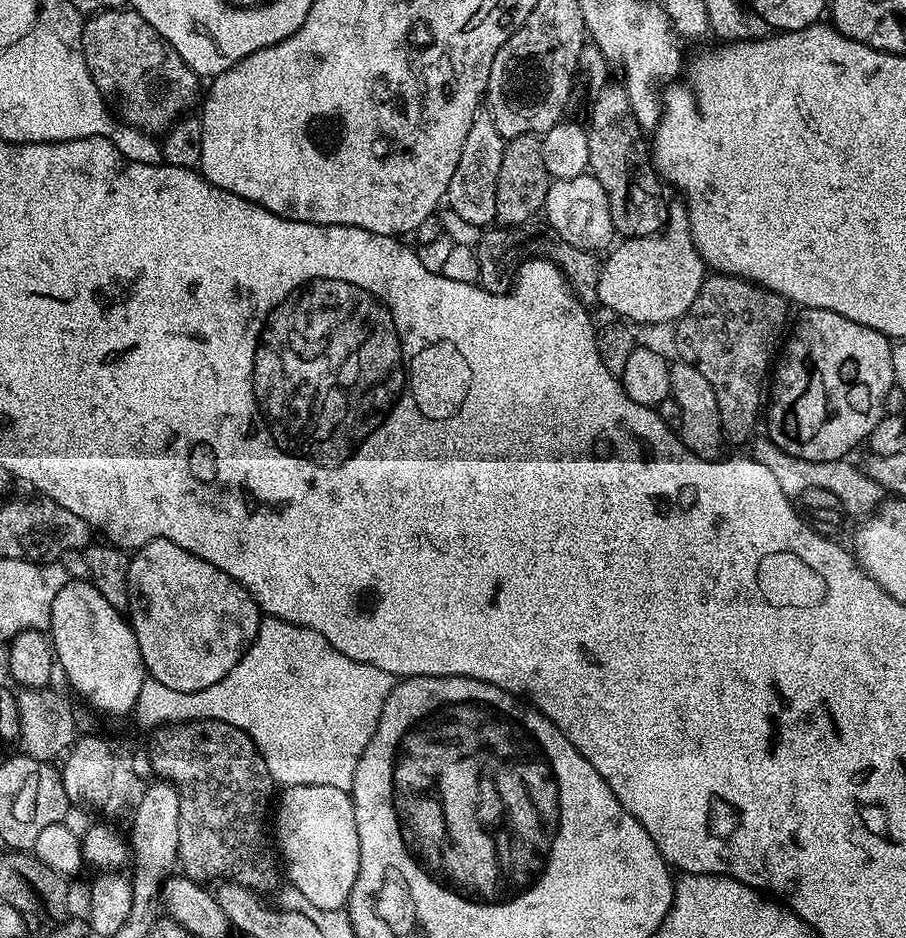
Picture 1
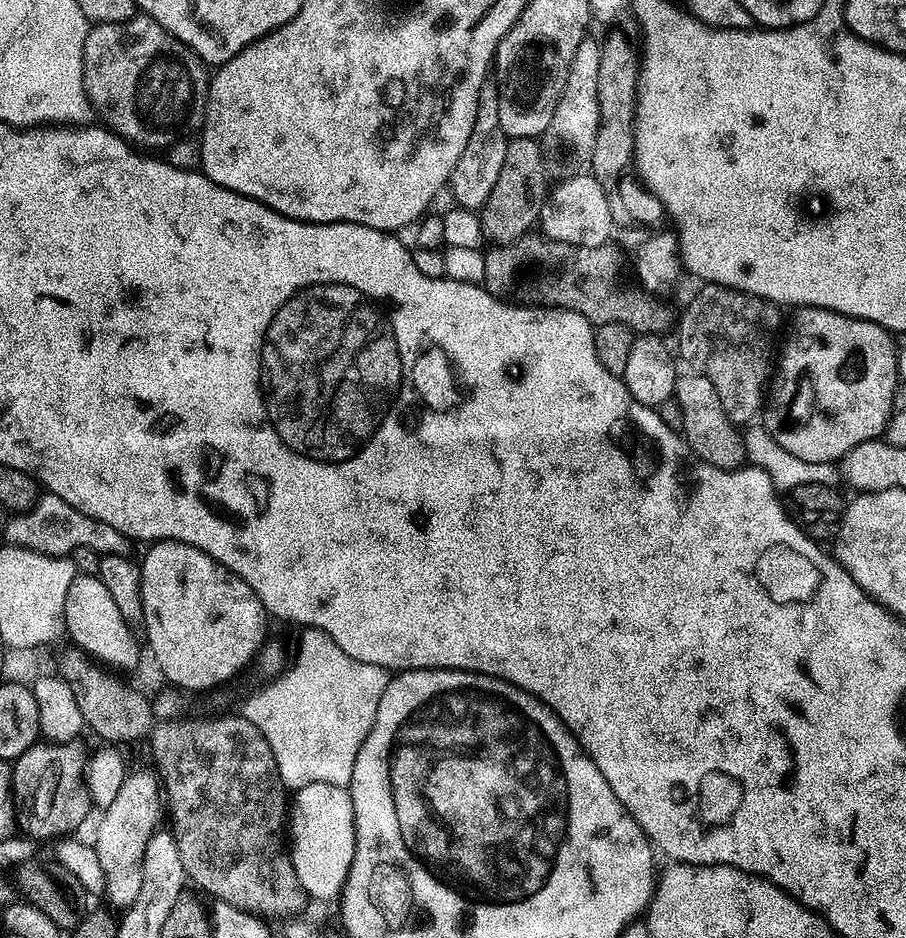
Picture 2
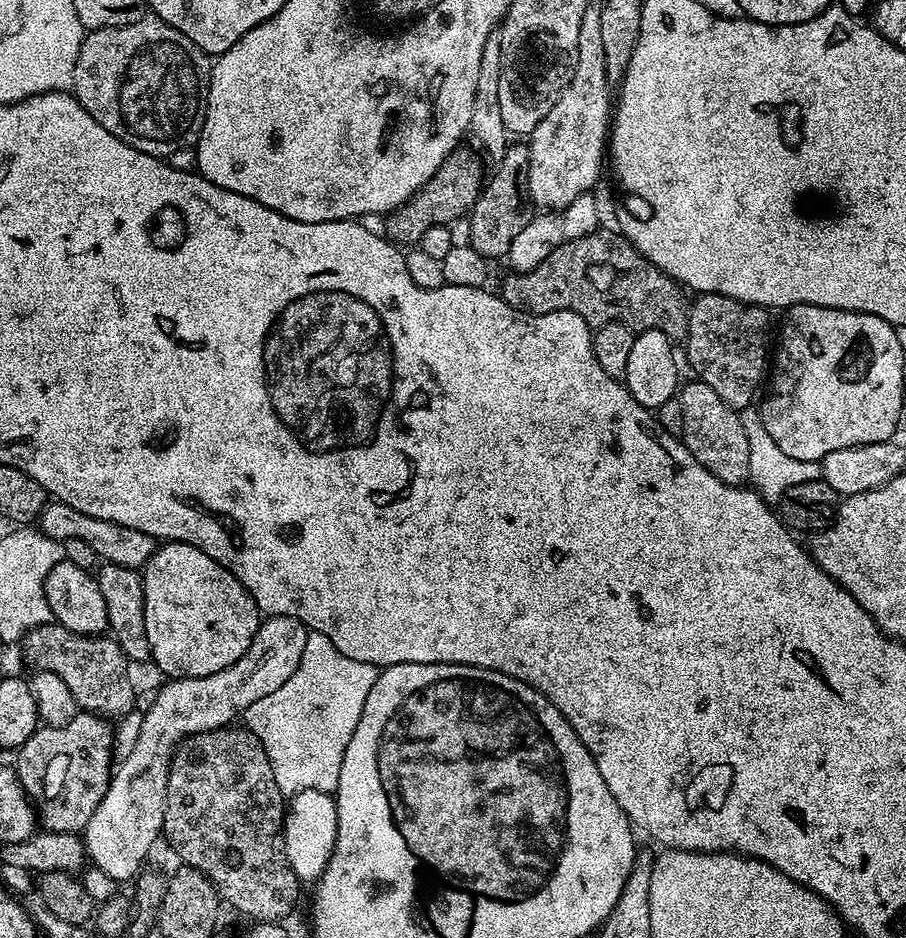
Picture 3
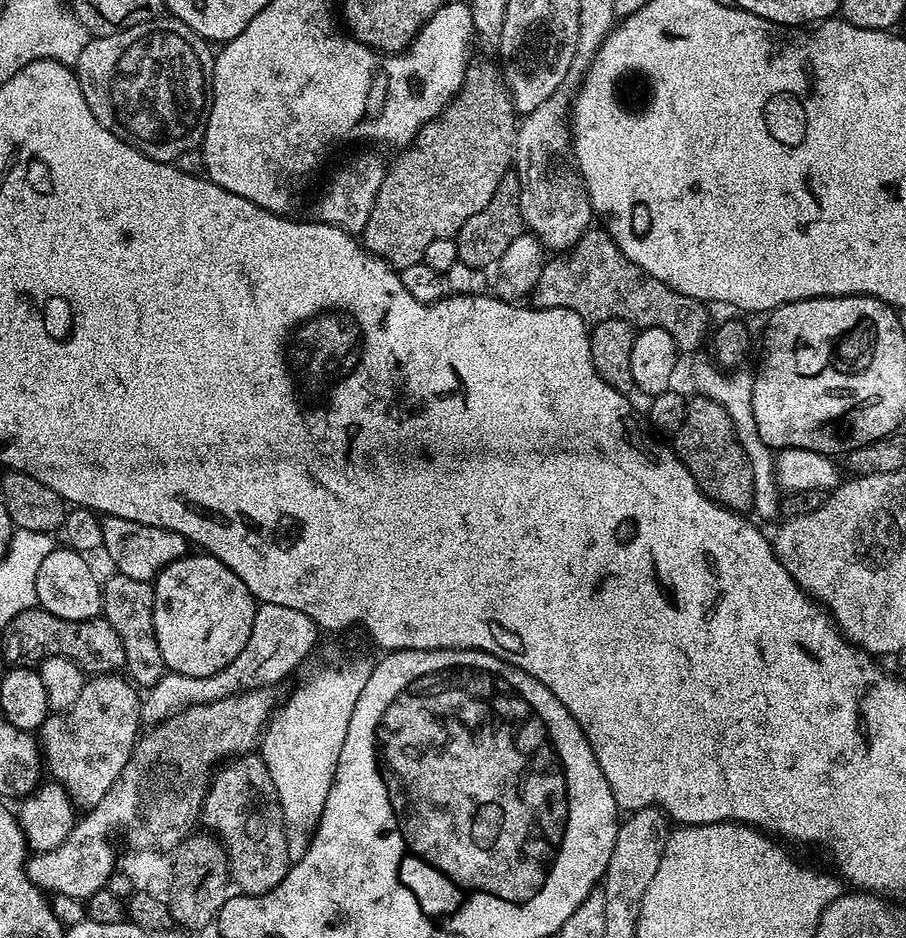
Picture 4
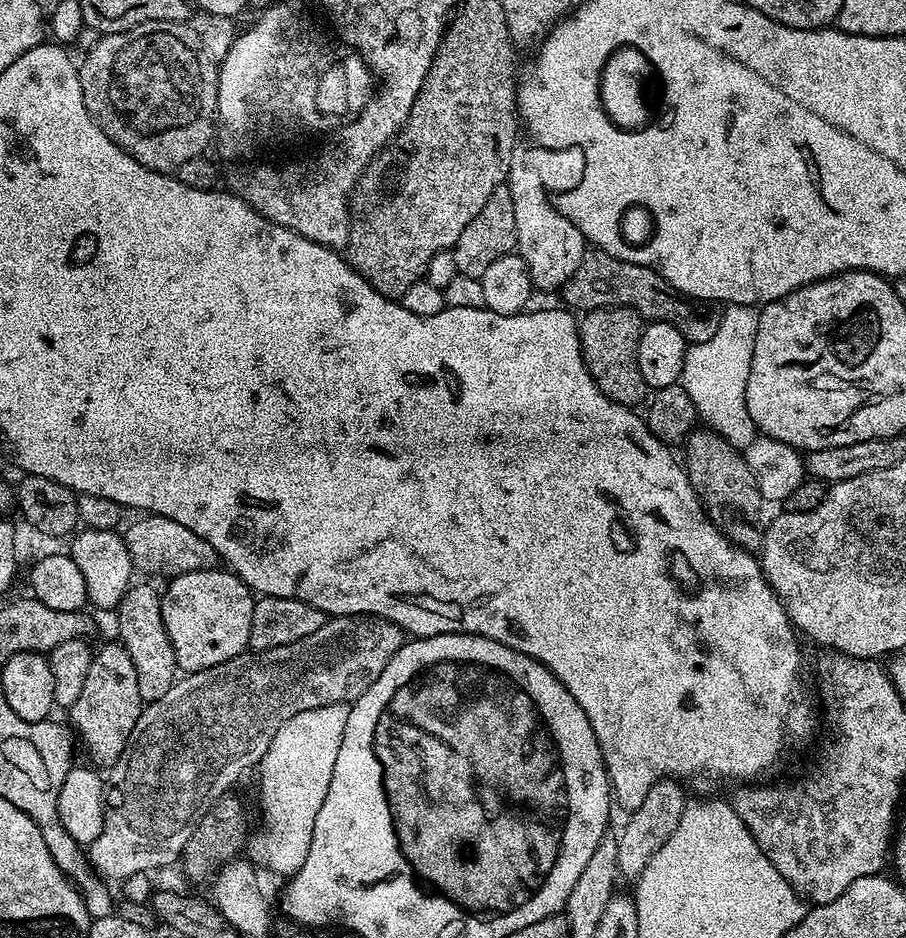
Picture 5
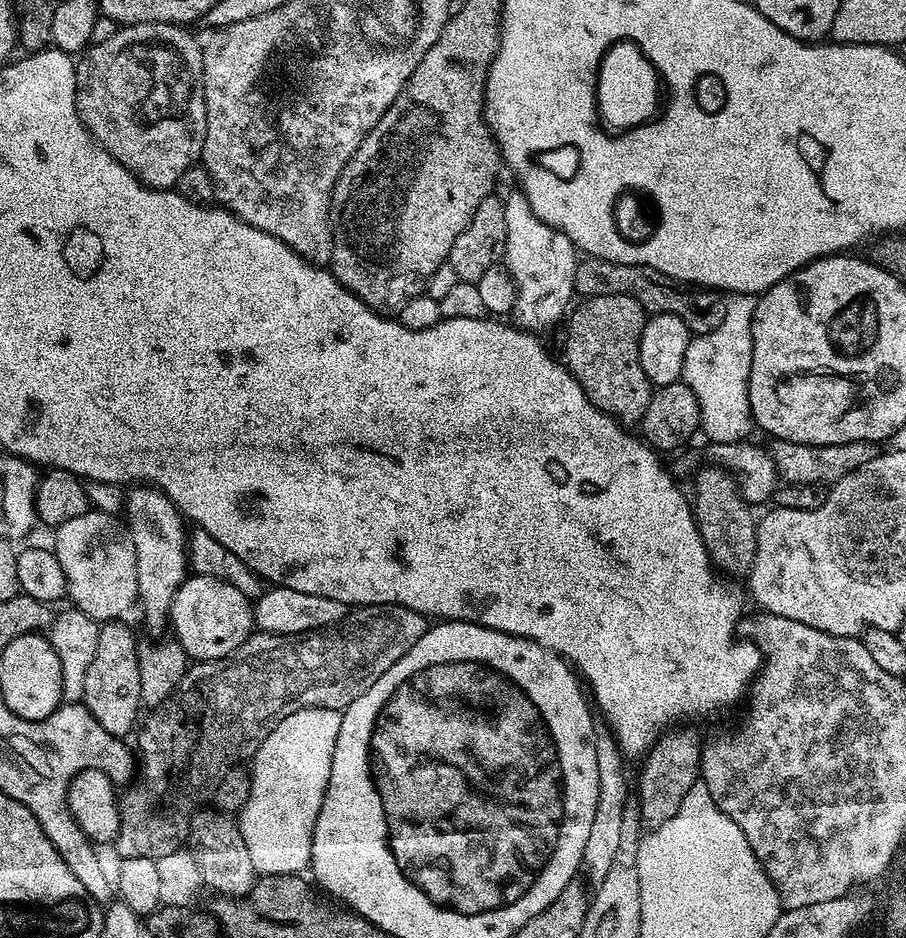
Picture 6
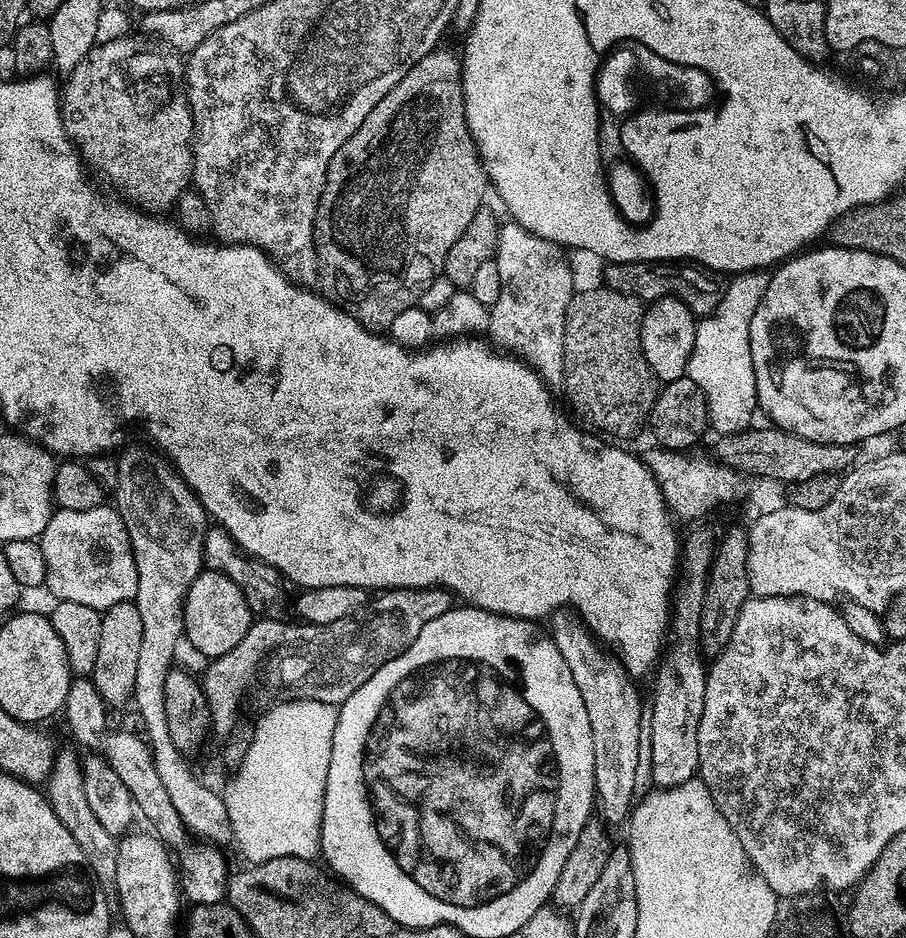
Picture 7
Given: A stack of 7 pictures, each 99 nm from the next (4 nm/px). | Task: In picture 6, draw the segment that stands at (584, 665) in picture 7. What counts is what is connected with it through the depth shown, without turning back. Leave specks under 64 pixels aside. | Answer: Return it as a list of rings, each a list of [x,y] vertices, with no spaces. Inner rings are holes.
[[[600,726],[596,729],[596,753],[598,754],[598,784],[600,790],[598,792],[598,810],[594,812],[594,823],[590,829],[590,839],[586,842],[586,850],[584,851],[584,863],[582,865],[583,875],[588,875],[587,883],[597,886],[604,881],[606,874],[610,874],[610,866],[614,866],[614,854],[618,854],[618,845],[622,838],[622,822],[626,819],[624,812],[628,808],[628,776],[624,773],[624,763],[626,757],[620,751],[620,747],[616,744],[616,737],[612,735],[607,727]]]

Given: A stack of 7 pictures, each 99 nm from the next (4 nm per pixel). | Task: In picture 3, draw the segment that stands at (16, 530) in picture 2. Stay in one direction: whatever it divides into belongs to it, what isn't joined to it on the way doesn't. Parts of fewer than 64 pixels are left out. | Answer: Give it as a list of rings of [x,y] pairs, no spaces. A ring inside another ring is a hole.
[[[49,502],[44,507],[44,513],[40,515],[38,521],[38,528],[50,538],[61,542],[79,538],[82,542],[94,546],[101,561],[137,570],[143,569],[158,547],[156,537],[142,534],[142,530],[134,530],[130,526],[118,526],[118,522],[99,520],[90,514],[82,514],[82,510],[74,510],[70,505],[59,502]]]

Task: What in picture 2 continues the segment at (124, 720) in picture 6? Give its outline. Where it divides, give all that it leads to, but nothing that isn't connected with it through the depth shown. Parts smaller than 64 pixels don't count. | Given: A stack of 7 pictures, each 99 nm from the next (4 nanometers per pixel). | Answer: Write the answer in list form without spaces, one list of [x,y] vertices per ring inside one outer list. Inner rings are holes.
[[[37,742],[12,764],[12,798],[16,823],[23,835],[37,842],[67,837],[76,832],[75,828],[87,818],[88,811],[93,811],[94,805],[84,783],[86,756],[85,753],[76,752],[76,747],[75,743],[54,745],[50,742]]]

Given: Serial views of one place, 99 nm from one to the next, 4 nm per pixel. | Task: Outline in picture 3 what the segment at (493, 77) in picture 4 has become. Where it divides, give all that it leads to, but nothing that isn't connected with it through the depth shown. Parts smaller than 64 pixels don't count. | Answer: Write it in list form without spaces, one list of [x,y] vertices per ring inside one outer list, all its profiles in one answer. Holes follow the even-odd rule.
[[[464,151],[451,152],[446,162],[442,162],[442,166],[434,174],[434,178],[430,178],[426,186],[422,186],[420,191],[415,192],[401,208],[387,217],[389,232],[387,235],[397,245],[415,245],[422,238],[422,234],[430,230],[430,226],[439,224],[452,226],[459,216],[464,218],[471,213],[476,200],[480,197],[480,190],[486,183],[486,168],[484,172],[485,161],[475,151],[472,151],[473,153]]]

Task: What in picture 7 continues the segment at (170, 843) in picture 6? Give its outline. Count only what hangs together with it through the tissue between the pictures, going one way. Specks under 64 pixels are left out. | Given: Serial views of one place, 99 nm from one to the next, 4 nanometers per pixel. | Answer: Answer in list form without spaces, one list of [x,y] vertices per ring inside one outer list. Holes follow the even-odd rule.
[[[393,588],[373,595],[368,603],[363,604],[350,618],[342,618],[339,622],[329,624],[306,624],[295,622],[287,624],[284,620],[257,619],[246,630],[246,638],[234,646],[226,654],[215,657],[212,664],[202,676],[204,699],[208,702],[208,715],[213,729],[220,734],[227,734],[241,715],[240,703],[244,696],[267,702],[283,702],[285,700],[309,700],[310,702],[326,702],[337,706],[346,702],[358,686],[362,686],[375,672],[382,670],[386,662],[402,655],[406,649],[422,634],[422,626],[434,622],[442,614],[454,607],[452,593],[443,588]]]

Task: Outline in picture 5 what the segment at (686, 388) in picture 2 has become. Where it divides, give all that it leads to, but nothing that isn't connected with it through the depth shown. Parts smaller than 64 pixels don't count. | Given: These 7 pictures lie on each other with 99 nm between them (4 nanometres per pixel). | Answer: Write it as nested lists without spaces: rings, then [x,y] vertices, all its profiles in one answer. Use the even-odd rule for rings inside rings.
[[[707,426],[691,431],[682,444],[682,463],[692,483],[696,497],[708,515],[708,520],[719,532],[746,552],[759,553],[762,547],[762,520],[760,524],[760,484],[758,476],[748,469],[741,453],[734,445]]]

